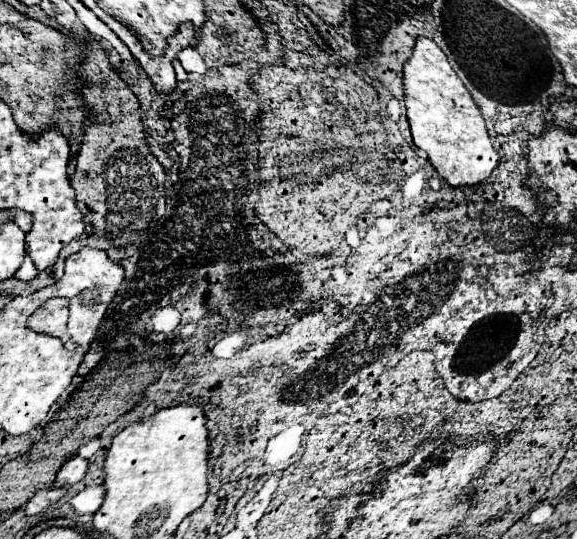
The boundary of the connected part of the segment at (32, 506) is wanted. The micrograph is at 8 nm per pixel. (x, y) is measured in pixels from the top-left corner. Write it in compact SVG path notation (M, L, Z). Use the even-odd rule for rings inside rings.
M61 487L61 489L41 489L41 491L37 491L31 499L29 499L29 503L25 505L25 513L27 515L37 515L37 513L41 513L41 511L45 511L49 505L53 505L53 503L57 503L63 495L65 495L65 487Z

